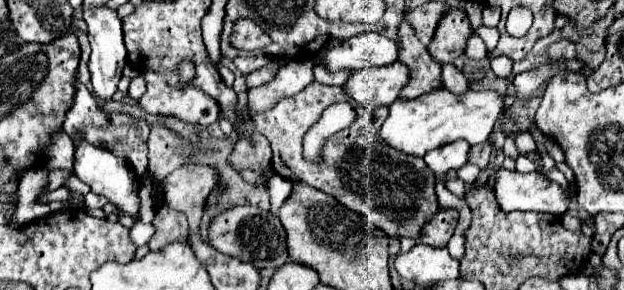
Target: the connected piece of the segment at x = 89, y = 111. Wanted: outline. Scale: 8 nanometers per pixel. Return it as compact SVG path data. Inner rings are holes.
M76 80L76 92L74 92L74 104L72 108L66 112L66 120L64 126L68 136L72 138L86 138L88 142L92 142L94 146L100 146L100 142L108 144L108 150L120 158L126 158L132 166L136 176L144 176L148 172L148 148L146 148L146 140L150 134L150 128L144 120L136 120L132 116L126 114L106 114L104 110L100 110L96 106L96 100L92 96L92 92L80 82Z

